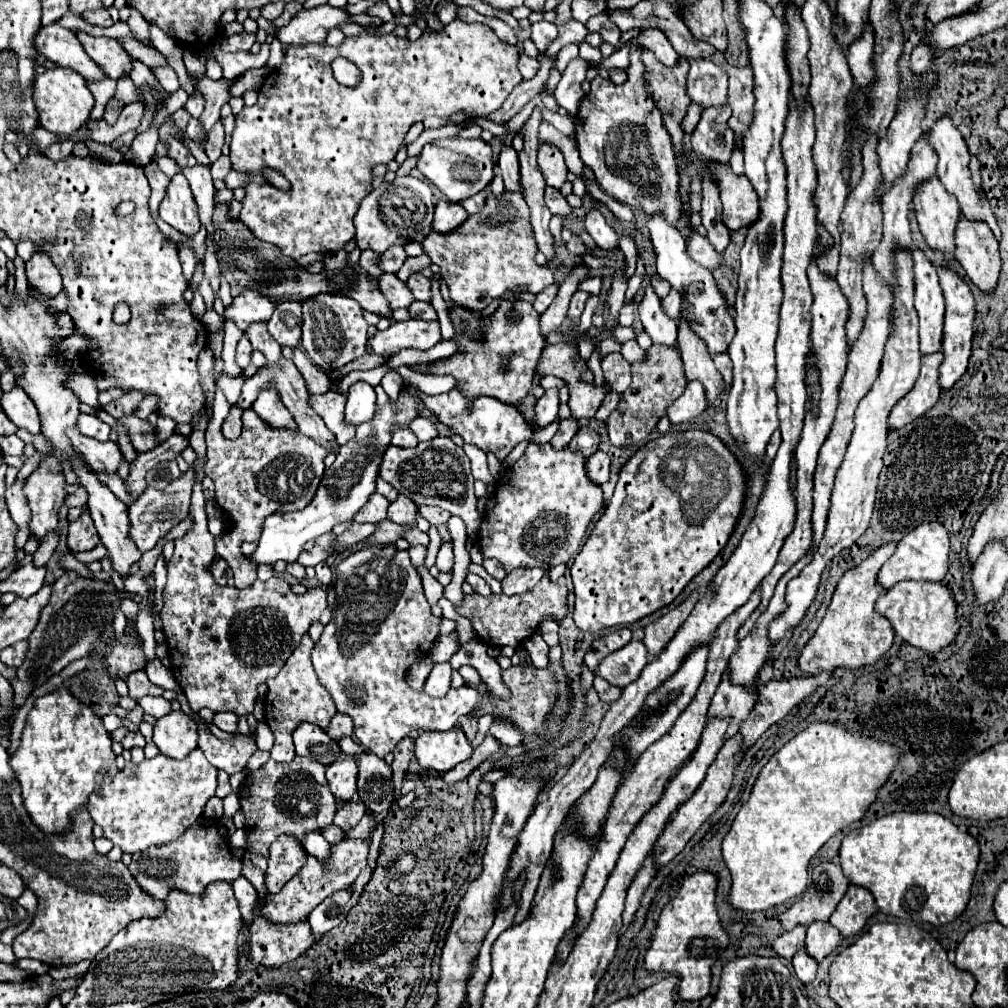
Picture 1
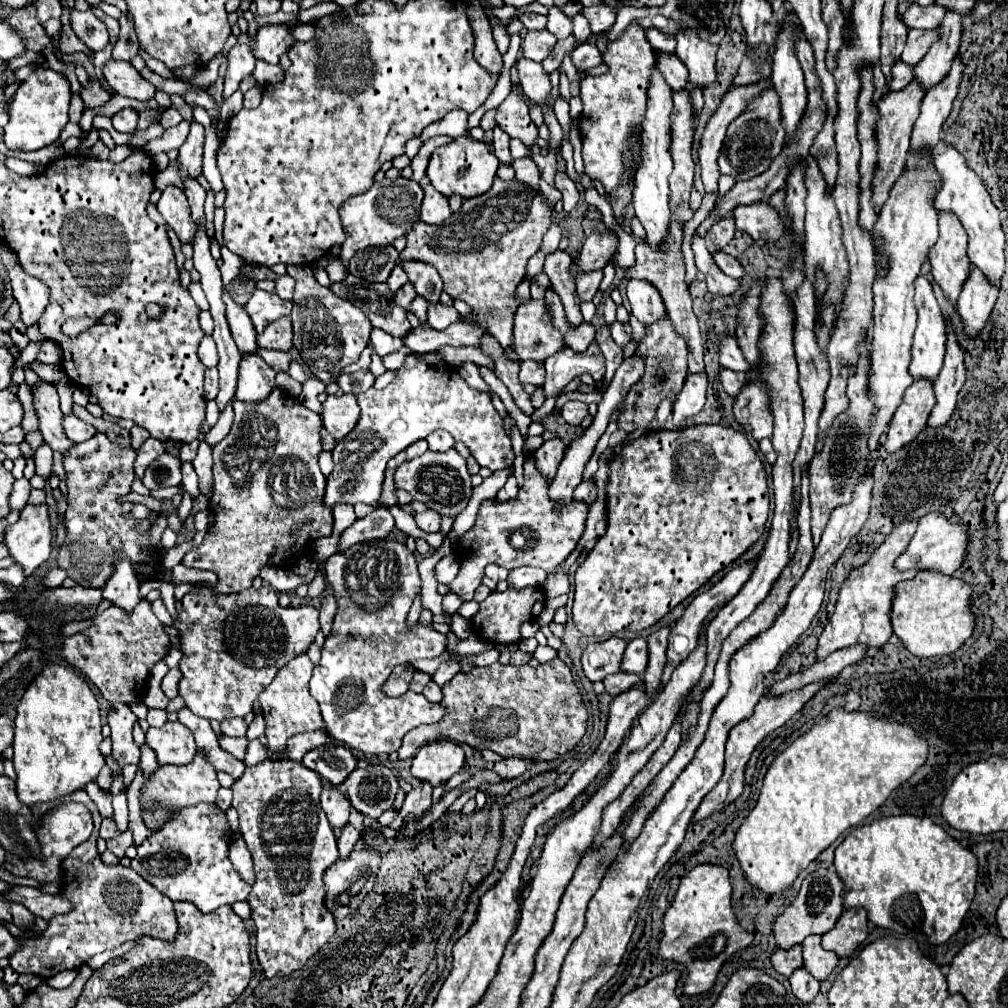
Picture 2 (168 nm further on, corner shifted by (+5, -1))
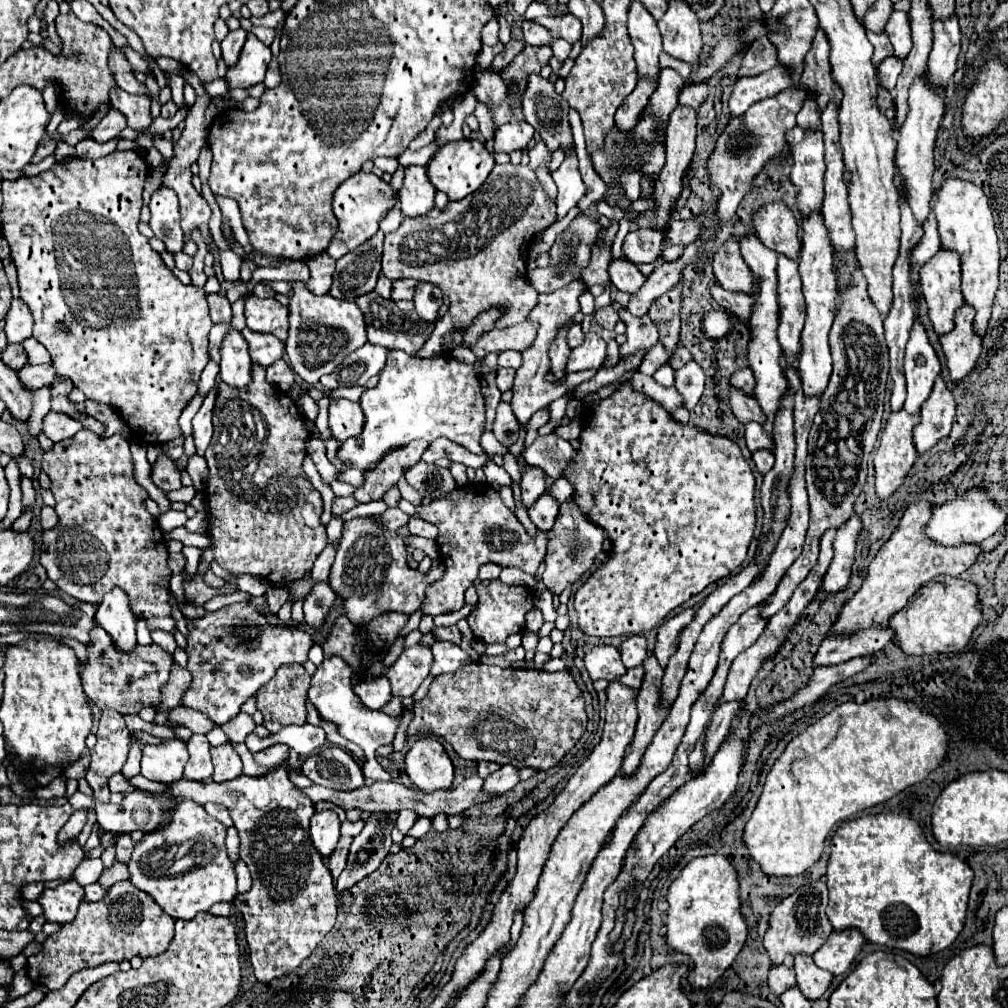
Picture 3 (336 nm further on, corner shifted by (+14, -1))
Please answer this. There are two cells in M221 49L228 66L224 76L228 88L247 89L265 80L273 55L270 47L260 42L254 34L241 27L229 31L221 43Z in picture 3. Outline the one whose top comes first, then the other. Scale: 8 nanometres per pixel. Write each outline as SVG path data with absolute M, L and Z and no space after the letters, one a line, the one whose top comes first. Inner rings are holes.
M241 27L234 31L229 31L225 40L221 43L222 57L227 66L234 66L242 51L244 43L246 43L249 33Z
M249 33L238 60L234 66L229 66L226 70L224 80L228 88L247 89L263 82L270 61L273 59L270 51L269 46L265 46L254 34Z

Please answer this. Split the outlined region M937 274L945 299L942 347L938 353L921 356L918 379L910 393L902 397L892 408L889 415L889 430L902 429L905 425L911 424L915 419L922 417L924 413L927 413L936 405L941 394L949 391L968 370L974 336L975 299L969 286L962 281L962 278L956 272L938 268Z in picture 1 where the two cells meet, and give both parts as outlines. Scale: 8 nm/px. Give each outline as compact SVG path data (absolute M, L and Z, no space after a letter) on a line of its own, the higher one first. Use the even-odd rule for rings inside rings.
M938 268L939 283L942 286L945 299L945 319L943 326L943 341L941 350L944 360L939 367L938 385L941 392L949 391L952 386L964 376L968 370L969 357L971 357L972 340L974 336L975 299L962 278L956 272Z
M942 350L933 355L921 356L918 379L910 393L902 397L892 408L889 415L889 430L902 429L936 405L942 394L937 382L943 360Z

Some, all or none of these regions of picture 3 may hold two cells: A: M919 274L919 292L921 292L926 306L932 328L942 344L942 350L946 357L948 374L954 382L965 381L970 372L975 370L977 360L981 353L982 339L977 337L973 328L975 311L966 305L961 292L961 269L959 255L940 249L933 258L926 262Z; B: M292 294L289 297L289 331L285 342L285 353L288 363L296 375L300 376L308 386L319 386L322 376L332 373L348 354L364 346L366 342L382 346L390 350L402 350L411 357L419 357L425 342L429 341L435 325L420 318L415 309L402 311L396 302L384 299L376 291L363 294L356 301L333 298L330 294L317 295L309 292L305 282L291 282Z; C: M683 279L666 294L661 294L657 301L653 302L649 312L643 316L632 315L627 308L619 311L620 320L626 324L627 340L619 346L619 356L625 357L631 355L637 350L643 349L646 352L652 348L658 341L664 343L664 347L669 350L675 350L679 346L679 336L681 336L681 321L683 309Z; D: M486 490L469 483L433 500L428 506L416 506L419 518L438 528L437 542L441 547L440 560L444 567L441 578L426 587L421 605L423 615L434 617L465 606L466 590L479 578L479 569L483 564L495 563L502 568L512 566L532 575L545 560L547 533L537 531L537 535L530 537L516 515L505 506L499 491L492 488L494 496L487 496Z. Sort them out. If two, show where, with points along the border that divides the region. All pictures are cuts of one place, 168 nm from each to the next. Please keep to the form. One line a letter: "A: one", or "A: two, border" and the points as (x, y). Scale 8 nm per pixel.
A: two, border (964, 303), (954, 315), (954, 324), (951, 330), (940, 337)
B: two, border (355, 301), (366, 323), (366, 337), (368, 341)
C: two, border (647, 312), (647, 315), (657, 327), (659, 340)
D: one

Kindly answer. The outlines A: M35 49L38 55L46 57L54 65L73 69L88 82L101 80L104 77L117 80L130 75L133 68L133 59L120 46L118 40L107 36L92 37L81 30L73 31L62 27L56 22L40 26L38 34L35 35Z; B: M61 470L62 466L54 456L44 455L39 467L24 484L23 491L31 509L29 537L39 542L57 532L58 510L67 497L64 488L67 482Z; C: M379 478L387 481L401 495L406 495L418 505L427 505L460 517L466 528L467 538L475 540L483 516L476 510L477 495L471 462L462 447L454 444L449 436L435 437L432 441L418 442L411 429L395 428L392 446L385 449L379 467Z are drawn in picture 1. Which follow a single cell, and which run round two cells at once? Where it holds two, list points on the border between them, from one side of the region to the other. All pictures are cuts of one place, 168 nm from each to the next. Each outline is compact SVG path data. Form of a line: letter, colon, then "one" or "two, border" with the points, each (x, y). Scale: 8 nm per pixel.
A: two, border (75, 31), (79, 43), (105, 76)
B: one
C: two, border (419, 442), (414, 447), (401, 447), (392, 444)

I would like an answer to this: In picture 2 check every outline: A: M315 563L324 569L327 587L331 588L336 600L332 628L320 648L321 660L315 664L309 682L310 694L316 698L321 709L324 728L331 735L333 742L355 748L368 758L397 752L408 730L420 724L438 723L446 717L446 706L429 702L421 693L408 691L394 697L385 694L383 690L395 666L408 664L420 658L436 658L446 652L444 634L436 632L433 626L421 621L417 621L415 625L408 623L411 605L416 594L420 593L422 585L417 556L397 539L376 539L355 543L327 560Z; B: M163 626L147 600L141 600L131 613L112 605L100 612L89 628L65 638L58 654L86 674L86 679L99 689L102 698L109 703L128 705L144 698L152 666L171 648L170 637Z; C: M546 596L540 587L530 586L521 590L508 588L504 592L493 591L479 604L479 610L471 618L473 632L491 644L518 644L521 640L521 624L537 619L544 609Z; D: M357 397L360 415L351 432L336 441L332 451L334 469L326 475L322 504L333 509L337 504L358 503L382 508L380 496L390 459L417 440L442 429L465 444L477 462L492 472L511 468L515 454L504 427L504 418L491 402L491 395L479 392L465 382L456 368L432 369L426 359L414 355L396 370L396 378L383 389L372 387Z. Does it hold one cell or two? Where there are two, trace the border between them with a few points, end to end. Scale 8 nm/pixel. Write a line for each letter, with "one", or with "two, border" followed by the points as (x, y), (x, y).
A: one
B: one
C: one
D: one

